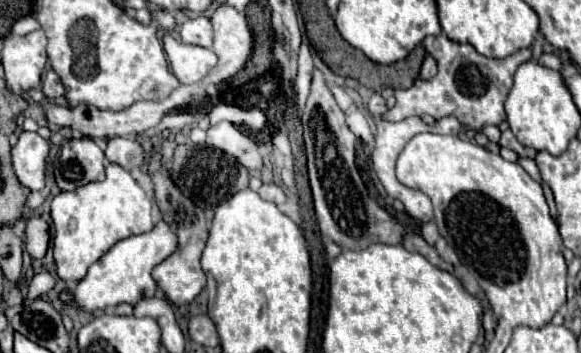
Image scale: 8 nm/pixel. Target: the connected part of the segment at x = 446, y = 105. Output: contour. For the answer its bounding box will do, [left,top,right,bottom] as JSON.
[384,34,532,136]

